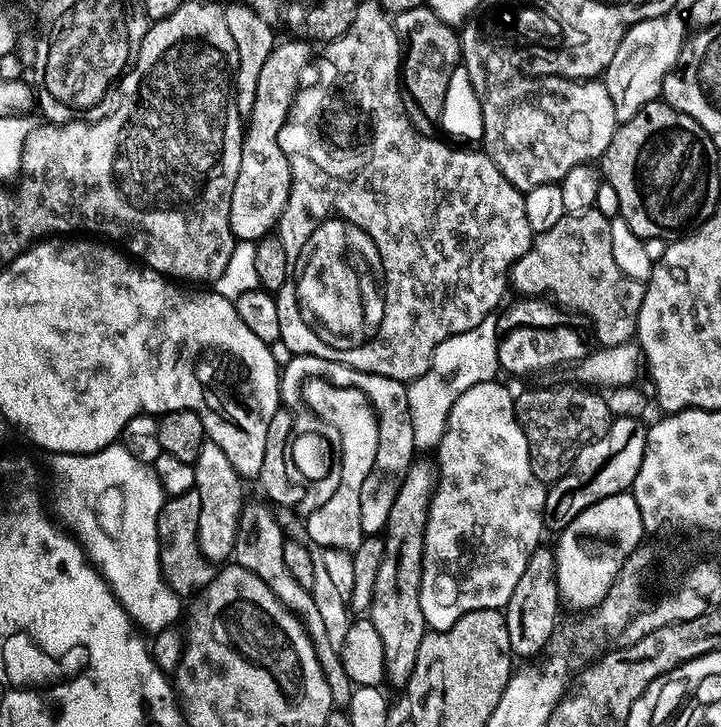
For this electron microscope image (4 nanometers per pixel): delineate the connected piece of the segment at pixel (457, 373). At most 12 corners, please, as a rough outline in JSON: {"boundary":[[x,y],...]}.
{"boundary":[[495,315],[434,350],[407,385],[417,449],[439,445],[454,402],[497,379]]}

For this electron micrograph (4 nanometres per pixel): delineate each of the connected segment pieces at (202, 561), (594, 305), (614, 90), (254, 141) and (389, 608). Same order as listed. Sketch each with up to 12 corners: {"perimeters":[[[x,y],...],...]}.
{"perimeters":[[[195,490],[158,514],[160,569],[177,596],[203,593],[217,565],[198,542]],[[565,214],[512,264],[524,298],[636,335],[645,285],[622,274],[612,220]],[[673,10],[635,24],[602,73],[617,121],[663,93],[686,39]],[[277,43],[258,73],[230,194],[237,241],[279,225],[292,167],[278,146],[312,60]],[[413,459],[382,533],[370,609],[400,690],[426,631],[420,601],[438,468]]]}

